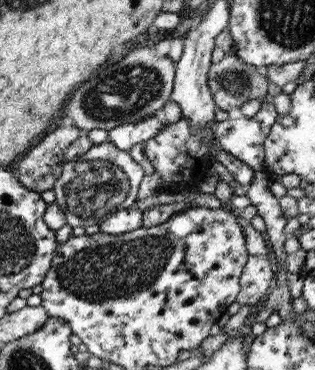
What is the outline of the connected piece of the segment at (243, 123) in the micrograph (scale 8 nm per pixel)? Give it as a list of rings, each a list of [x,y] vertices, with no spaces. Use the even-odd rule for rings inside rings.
[[[269,103],[263,104],[257,113],[252,118],[234,113],[228,120],[210,125],[216,134],[212,139],[213,145],[229,151],[255,172],[265,170],[267,166],[263,143],[278,118],[277,110]]]

